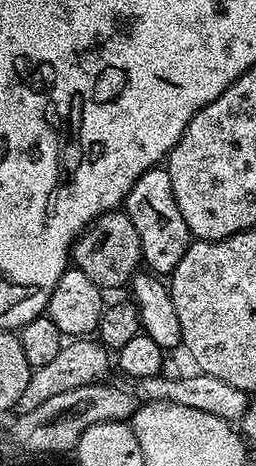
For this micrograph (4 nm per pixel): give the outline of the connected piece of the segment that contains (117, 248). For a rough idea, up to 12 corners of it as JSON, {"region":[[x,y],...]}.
{"region":[[126,211],[106,212],[71,250],[100,290],[126,289],[143,264]]}

